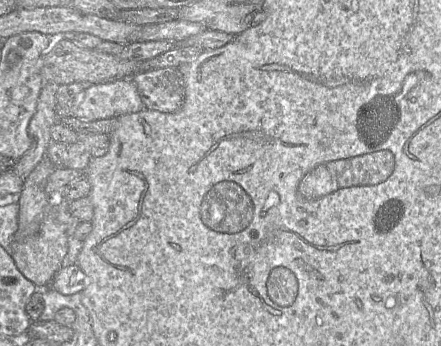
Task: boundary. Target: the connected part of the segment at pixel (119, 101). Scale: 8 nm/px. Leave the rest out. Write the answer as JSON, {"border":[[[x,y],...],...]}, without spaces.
{"border":[[[125,78],[107,83],[87,84],[74,117],[96,121],[136,113],[144,108],[137,86]]]}

